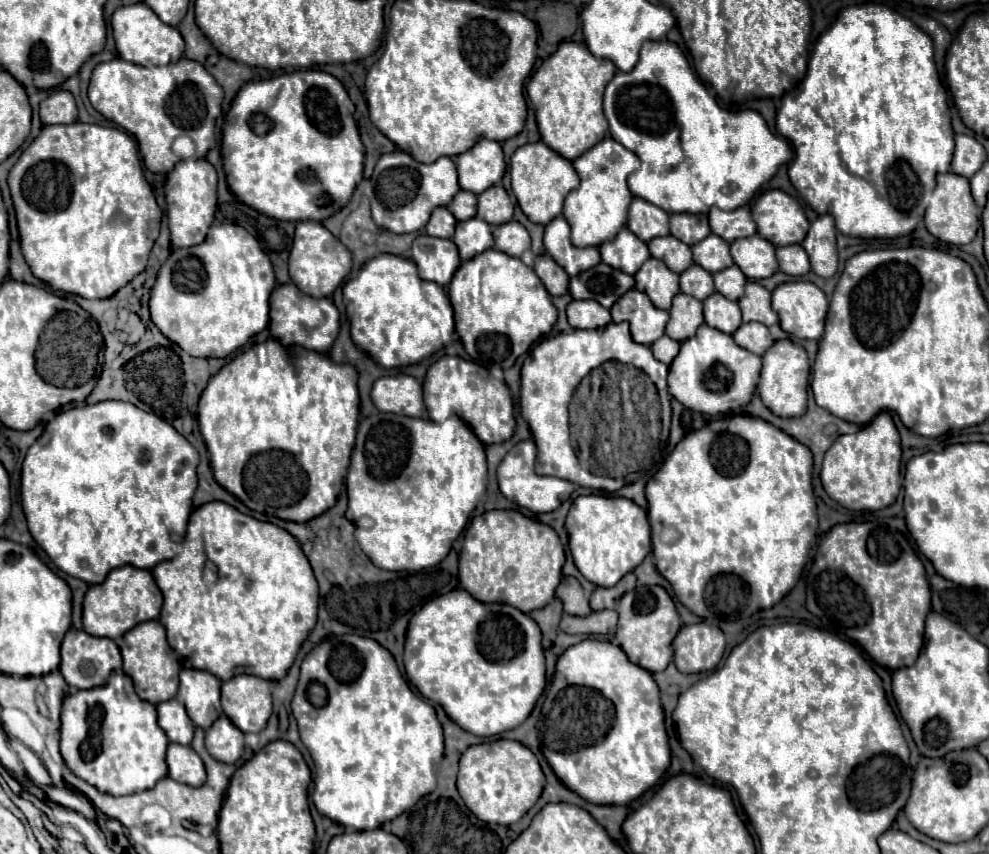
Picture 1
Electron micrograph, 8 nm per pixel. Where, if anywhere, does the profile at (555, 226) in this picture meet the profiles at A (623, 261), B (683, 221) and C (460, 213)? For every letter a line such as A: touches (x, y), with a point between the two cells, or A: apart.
A: touches (599, 253)
B: apart
C: apart

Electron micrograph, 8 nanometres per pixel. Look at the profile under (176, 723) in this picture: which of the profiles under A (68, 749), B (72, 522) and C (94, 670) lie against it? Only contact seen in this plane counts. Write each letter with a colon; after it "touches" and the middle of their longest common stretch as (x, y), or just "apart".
A: touches (160, 726)
B: apart
C: apart

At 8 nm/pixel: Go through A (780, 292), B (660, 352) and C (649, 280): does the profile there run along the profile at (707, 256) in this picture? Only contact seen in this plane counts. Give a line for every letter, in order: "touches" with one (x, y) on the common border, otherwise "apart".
A: apart
B: apart
C: apart

